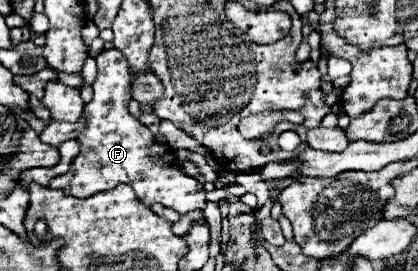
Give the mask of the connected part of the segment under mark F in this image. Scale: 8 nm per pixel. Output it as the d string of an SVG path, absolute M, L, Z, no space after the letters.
M110 48L104 50L96 62L98 78L92 84L94 100L84 108L86 132L76 138L80 142L80 154L74 158L74 176L64 192L76 198L88 198L96 192L112 190L118 184L130 184L136 198L146 208L152 208L152 204L162 204L164 208L174 208L178 214L204 210L206 192L202 184L182 172L176 152L170 146L158 144L154 134L134 116L130 116L128 102L132 98L132 72L124 54Z

